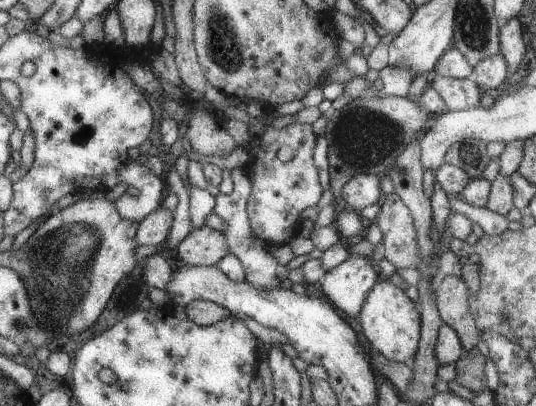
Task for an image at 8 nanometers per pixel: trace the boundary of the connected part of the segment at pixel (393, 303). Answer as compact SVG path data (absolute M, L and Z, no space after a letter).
M378 279L366 294L357 320L370 347L384 359L396 363L412 363L419 344L421 317L416 304L412 303L400 288L393 286L389 280L379 282Z

